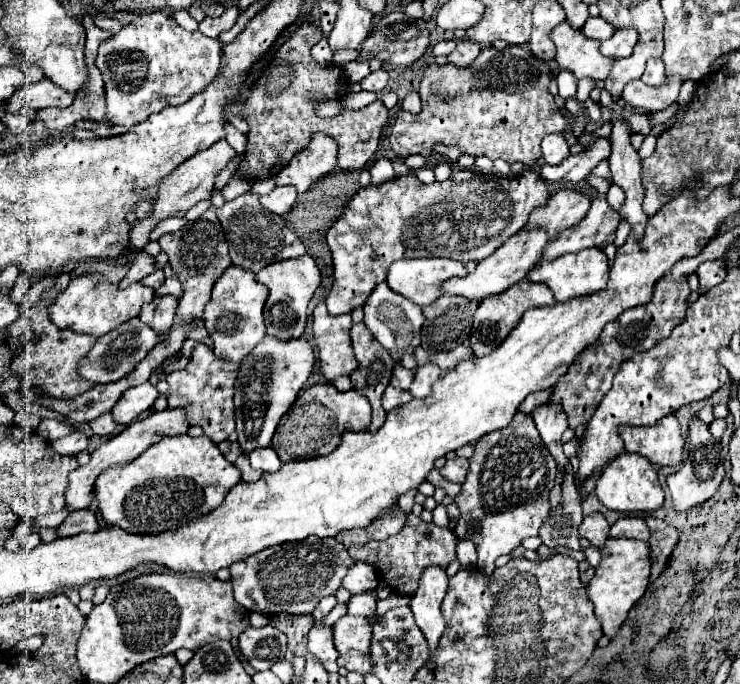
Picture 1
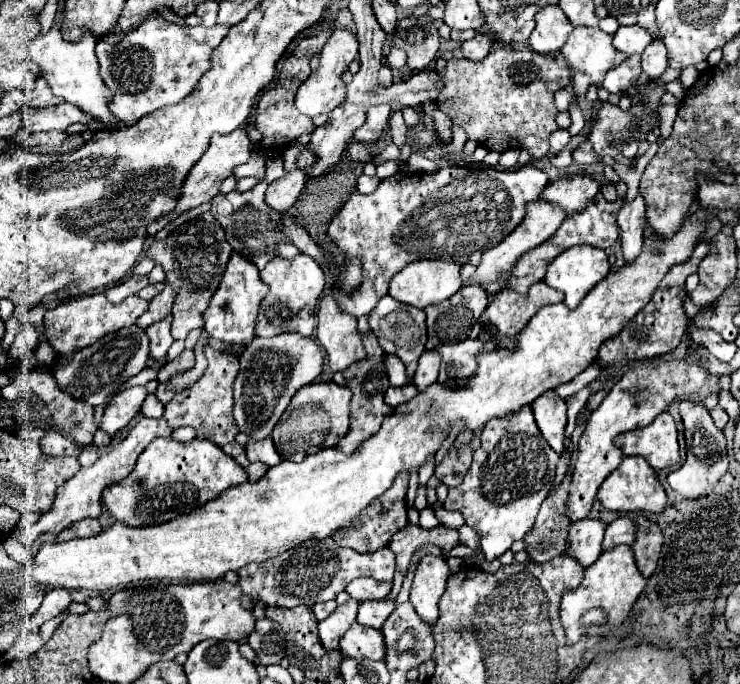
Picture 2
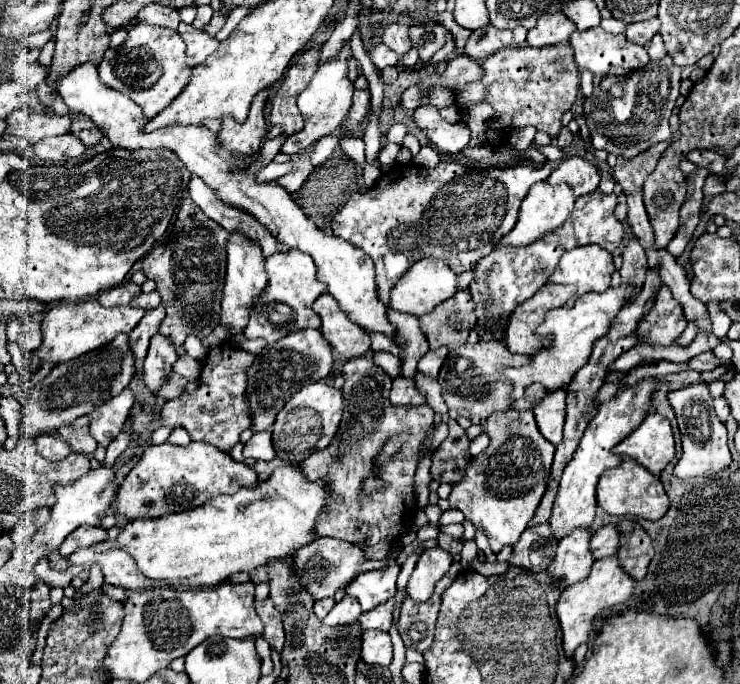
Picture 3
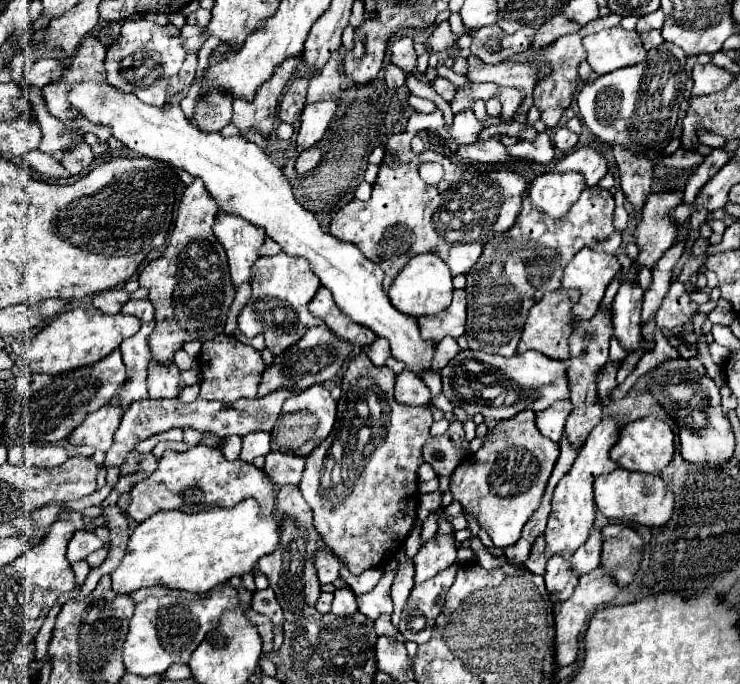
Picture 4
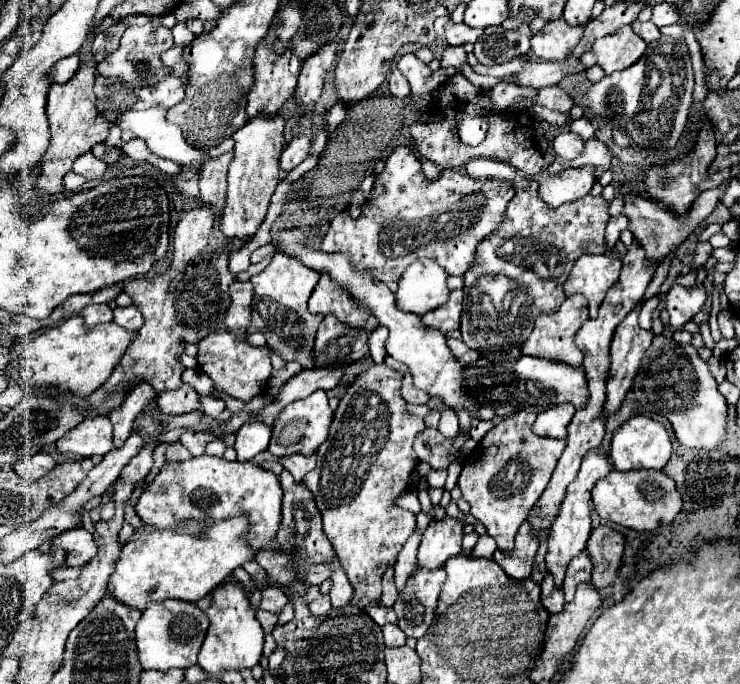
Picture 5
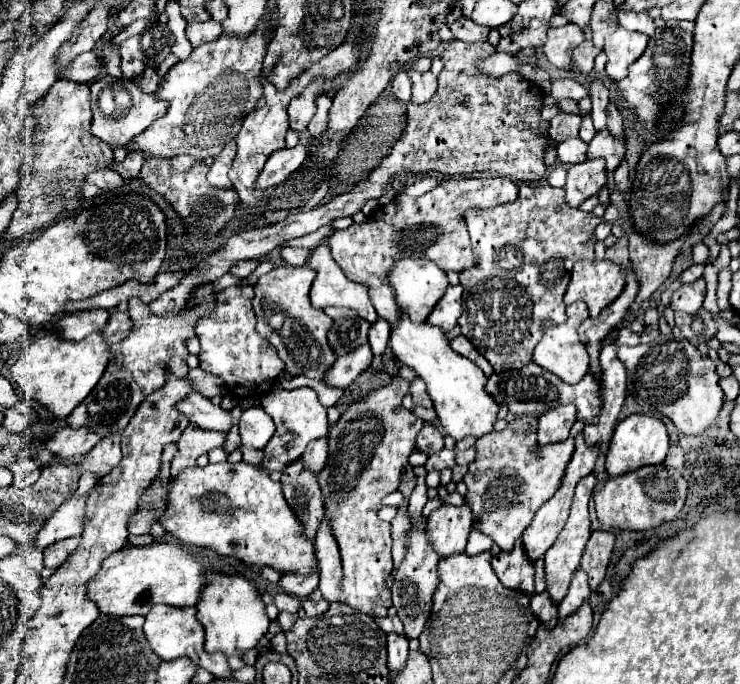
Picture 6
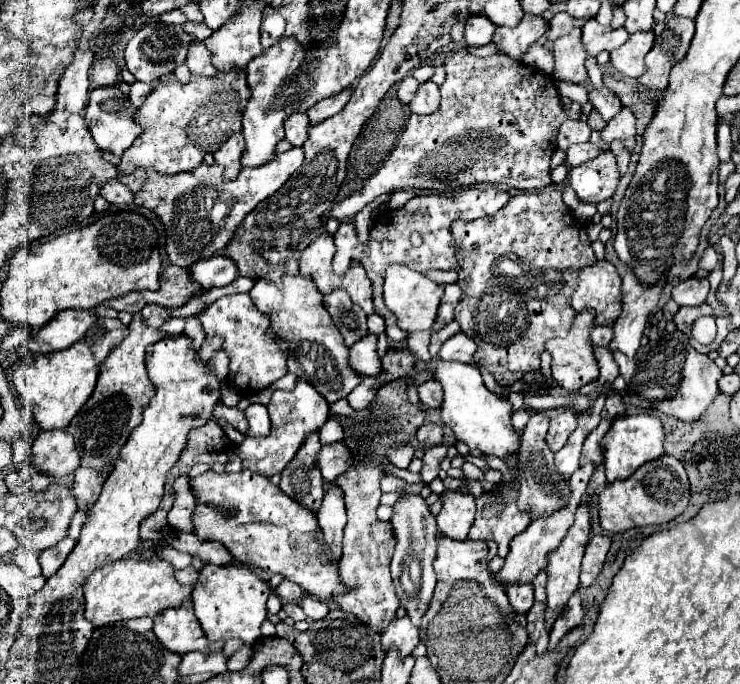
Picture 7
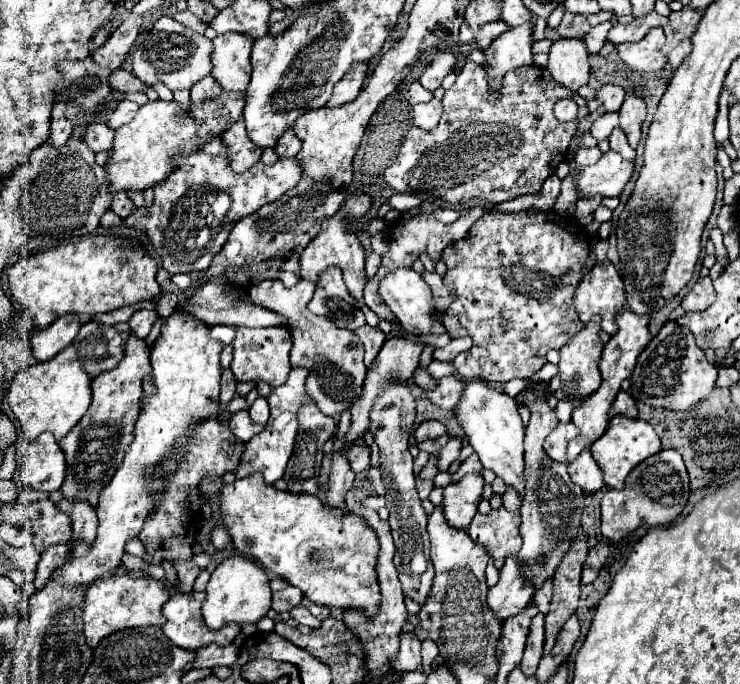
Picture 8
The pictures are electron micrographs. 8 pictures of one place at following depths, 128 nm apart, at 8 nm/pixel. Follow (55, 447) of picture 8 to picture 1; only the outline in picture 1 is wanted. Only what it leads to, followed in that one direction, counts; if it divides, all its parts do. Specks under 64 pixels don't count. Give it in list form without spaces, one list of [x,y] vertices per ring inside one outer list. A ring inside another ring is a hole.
[[[150,382],[132,386],[116,402],[116,406],[112,408],[112,416],[114,416],[114,420],[118,424],[126,426],[126,424],[134,422],[142,412],[146,412],[148,408],[152,408],[152,404],[154,404],[154,400],[158,396],[160,394],[158,394],[156,386],[152,386]]]

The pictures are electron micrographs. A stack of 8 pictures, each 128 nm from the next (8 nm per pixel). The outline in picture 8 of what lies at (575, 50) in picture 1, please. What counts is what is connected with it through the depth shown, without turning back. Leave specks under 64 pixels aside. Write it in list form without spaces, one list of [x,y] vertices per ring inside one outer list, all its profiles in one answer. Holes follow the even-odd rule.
[[[650,28],[650,32],[640,42],[626,42],[616,46],[620,60],[634,72],[658,72],[666,58],[660,54],[664,46],[662,28]]]

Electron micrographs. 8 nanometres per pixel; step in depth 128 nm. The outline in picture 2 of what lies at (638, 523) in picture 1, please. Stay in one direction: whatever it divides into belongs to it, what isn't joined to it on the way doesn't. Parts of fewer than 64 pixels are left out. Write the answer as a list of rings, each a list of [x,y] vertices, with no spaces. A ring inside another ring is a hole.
[[[618,518],[612,524],[608,524],[602,548],[610,550],[610,548],[614,548],[618,544],[632,544],[632,540],[636,540],[634,520],[630,520],[630,518]]]

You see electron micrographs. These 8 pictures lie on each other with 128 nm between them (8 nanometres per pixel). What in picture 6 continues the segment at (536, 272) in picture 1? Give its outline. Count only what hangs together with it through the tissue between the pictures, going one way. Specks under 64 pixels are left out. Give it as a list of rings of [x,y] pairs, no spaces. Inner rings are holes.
[[[580,260],[572,268],[570,284],[564,294],[564,302],[572,304],[584,300],[590,310],[590,318],[596,318],[604,306],[608,306],[624,288],[624,268],[610,260]]]

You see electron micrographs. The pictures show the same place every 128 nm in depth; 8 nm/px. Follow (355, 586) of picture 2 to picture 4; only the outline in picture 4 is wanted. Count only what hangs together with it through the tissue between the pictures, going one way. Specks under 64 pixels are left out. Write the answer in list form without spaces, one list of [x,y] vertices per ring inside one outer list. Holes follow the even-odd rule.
[[[418,520],[418,522],[414,524],[414,528],[412,528],[412,532],[408,534],[406,542],[404,542],[404,550],[406,550],[406,558],[408,558],[408,560],[412,560],[412,558],[416,556],[416,552],[418,552],[418,548],[420,548],[420,540],[418,540],[420,528],[422,528],[422,524],[420,524],[420,520]],[[390,570],[390,572],[384,572],[382,578],[378,580],[378,584],[366,592],[366,594],[360,594],[356,600],[358,600],[358,610],[368,616],[370,620],[376,620],[380,614],[392,614],[392,598],[390,598],[390,586],[392,586],[392,580],[396,576],[396,570]]]

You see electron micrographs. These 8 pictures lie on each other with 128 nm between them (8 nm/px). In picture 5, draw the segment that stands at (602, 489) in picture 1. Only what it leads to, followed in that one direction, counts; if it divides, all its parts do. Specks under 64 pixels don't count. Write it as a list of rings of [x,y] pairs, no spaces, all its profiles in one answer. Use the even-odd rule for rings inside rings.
[[[612,470],[604,480],[594,484],[592,502],[600,518],[632,530],[654,530],[658,526],[670,524],[682,508],[682,498],[676,492],[676,484],[660,470]]]

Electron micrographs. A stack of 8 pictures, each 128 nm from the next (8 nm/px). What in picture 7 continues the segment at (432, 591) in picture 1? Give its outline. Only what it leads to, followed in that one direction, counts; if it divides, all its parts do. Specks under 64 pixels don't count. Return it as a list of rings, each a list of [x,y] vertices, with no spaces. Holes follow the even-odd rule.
[[[444,492],[444,504],[436,516],[438,532],[452,540],[468,540],[468,530],[474,522],[474,496],[460,492]]]

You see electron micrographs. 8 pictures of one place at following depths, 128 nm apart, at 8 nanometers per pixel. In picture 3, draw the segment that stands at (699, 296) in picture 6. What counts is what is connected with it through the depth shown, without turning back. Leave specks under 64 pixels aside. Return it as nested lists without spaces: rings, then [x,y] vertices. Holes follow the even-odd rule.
[[[666,284],[660,286],[650,312],[638,324],[638,344],[670,346],[686,328],[682,306],[672,298]]]

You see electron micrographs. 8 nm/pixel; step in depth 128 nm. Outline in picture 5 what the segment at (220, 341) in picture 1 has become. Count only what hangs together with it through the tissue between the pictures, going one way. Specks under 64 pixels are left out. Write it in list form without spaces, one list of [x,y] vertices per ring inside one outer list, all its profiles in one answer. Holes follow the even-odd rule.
[[[254,116],[242,128],[238,128],[232,136],[236,142],[234,160],[230,162],[230,168],[228,168],[226,206],[224,206],[222,218],[220,218],[220,232],[228,238],[230,248],[232,248],[234,240],[248,242],[256,234],[256,230],[260,228],[260,224],[266,216],[270,196],[278,184],[278,174],[276,174],[276,182],[274,182],[270,172],[278,170],[278,158],[280,158],[282,146],[284,146],[282,130],[284,130],[284,120],[276,120],[276,118],[270,120],[264,116]],[[248,198],[250,198],[250,206],[248,206]]]

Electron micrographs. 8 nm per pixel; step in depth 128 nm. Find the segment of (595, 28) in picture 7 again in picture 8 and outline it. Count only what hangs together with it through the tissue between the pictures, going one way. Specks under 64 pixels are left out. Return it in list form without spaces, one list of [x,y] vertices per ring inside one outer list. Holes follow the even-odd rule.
[[[650,12],[646,18],[640,20],[632,20],[630,24],[616,24],[610,28],[606,42],[612,44],[622,44],[625,42],[637,42],[640,38],[654,26],[664,26],[666,24],[666,16],[660,16],[658,12]]]

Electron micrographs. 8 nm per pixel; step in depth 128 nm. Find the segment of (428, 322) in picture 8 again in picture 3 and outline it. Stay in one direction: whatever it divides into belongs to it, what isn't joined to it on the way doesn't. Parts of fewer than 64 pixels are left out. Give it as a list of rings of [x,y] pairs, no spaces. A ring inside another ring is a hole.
[[[424,258],[418,260],[408,268],[408,272],[396,282],[396,286],[390,292],[390,306],[400,312],[410,312],[416,316],[428,314],[436,304],[448,300],[458,290],[458,274],[438,258]]]

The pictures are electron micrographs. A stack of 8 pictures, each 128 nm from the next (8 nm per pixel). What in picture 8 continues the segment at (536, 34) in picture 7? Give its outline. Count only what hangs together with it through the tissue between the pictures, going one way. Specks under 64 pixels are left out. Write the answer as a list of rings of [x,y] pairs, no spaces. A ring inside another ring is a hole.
[[[532,22],[510,28],[500,38],[496,38],[486,54],[486,68],[488,68],[488,82],[490,82],[490,96],[496,98],[496,92],[502,84],[502,76],[518,66],[532,64]]]

